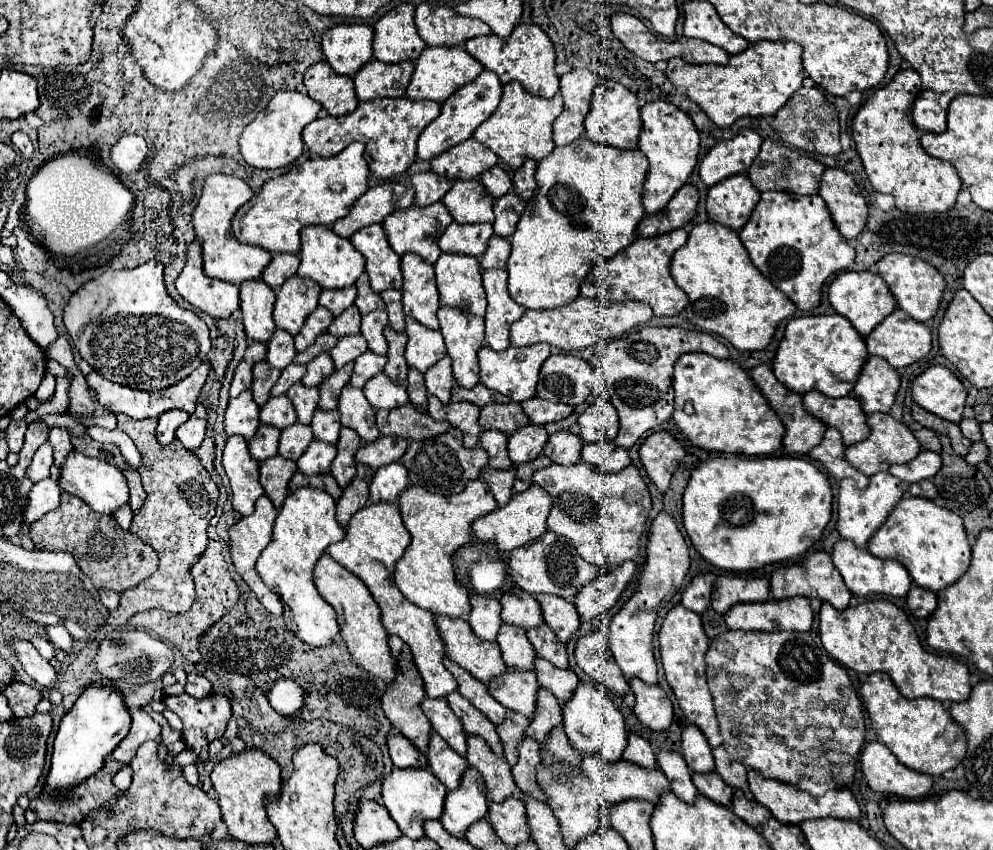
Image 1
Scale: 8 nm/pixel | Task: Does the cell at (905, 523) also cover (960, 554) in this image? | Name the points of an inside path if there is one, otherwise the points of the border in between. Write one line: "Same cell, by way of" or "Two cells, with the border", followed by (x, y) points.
Same cell, by way of (933, 538)

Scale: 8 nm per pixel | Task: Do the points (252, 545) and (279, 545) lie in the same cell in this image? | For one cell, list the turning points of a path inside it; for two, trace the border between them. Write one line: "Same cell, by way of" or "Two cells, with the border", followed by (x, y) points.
Two cells, with the border (279, 511), (273, 527), (272, 539), (260, 554), (256, 562), (256, 570), (262, 577), (263, 583), (280, 597), (284, 607), (283, 616)

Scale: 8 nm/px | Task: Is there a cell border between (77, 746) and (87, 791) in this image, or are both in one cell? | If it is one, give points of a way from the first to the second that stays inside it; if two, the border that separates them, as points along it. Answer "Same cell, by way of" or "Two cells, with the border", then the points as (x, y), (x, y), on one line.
Two cells, with the border (60, 795), (68, 793), (72, 788), (79, 786), (90, 776), (93, 776), (102, 768), (103, 763), (108, 758)

